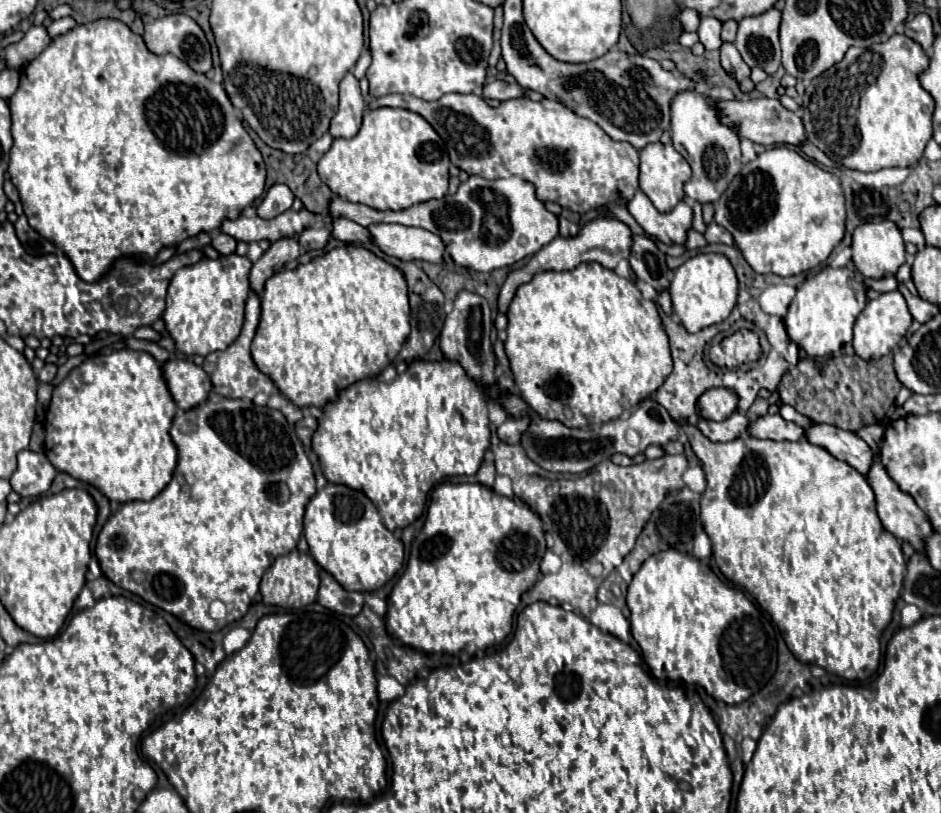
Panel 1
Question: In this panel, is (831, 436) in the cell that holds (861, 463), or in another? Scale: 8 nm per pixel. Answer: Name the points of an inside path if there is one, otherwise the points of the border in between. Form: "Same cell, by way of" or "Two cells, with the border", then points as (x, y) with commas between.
Same cell, by way of (854, 461)

